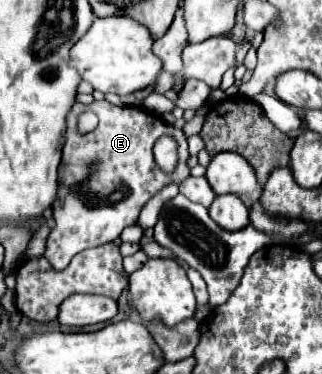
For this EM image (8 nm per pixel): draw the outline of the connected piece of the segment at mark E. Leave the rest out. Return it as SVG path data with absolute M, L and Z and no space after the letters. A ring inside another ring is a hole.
M94 101L92 105L76 103L66 123L66 143L58 167L60 189L52 209L56 227L48 235L44 253L54 269L64 269L76 253L88 247L112 243L124 227L136 223L140 209L150 201L150 197L170 183L182 183L190 175L184 131L166 125L158 115L148 113L142 107L116 107L108 101ZM86 109L94 111L100 117L100 123L92 133L78 135L76 121ZM162 135L172 135L178 141L180 159L172 175L164 175L152 157L152 147ZM118 197L120 201L110 201Z

